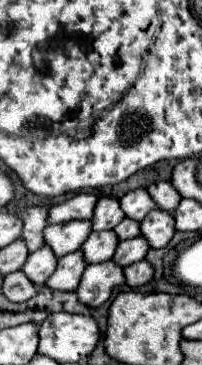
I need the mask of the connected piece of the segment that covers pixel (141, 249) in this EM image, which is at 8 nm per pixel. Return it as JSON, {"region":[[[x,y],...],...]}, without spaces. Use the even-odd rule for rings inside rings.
{"region":[[[136,236],[132,240],[122,240],[118,244],[118,250],[114,254],[114,260],[116,260],[116,264],[120,264],[120,266],[126,268],[132,262],[144,260],[146,254],[148,254],[148,250],[150,250],[150,246],[144,240],[144,236]]]}

